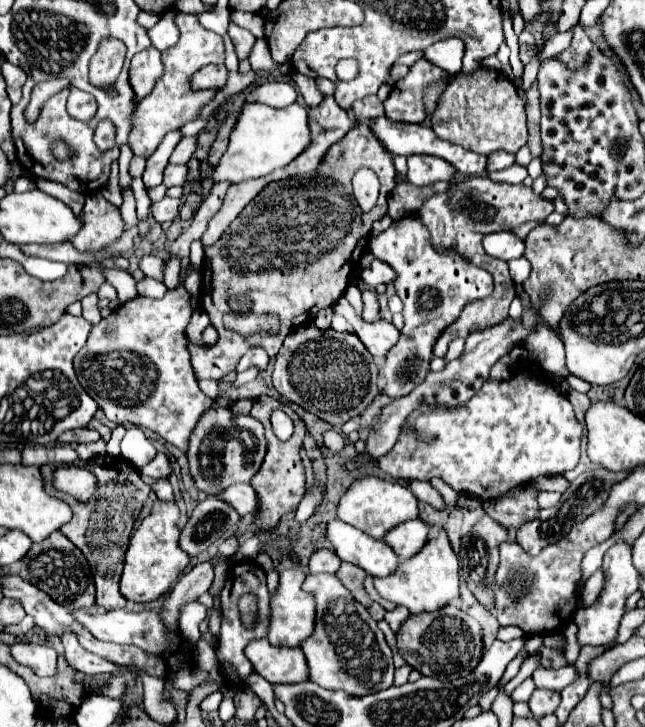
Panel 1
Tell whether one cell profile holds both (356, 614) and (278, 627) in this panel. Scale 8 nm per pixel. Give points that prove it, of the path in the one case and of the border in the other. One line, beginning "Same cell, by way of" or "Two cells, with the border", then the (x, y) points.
Two cells, with the border (300, 647), (301, 642), (305, 641), (305, 638), (312, 636), (316, 616), (314, 596), (302, 589), (306, 575)

